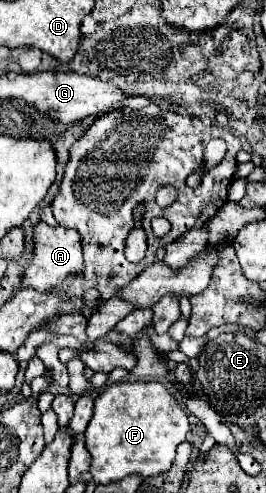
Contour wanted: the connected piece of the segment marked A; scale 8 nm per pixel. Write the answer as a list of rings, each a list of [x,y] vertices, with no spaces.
[[[40,221],[34,227],[34,257],[22,277],[22,285],[24,287],[34,287],[40,293],[54,293],[54,289],[58,289],[58,285],[62,281],[66,281],[66,277],[78,275],[84,269],[84,259],[82,259],[82,239],[78,237],[76,229],[64,229],[64,227],[48,227],[44,221]]]

